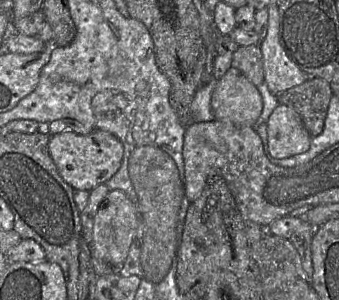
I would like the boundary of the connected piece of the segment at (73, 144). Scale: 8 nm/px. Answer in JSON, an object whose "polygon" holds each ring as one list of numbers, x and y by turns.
{"polygon":[[94,130,88,135,73,132,61,132,50,135,49,154,62,179,75,191,92,191,99,185,105,185,120,169,124,148,113,134]]}

